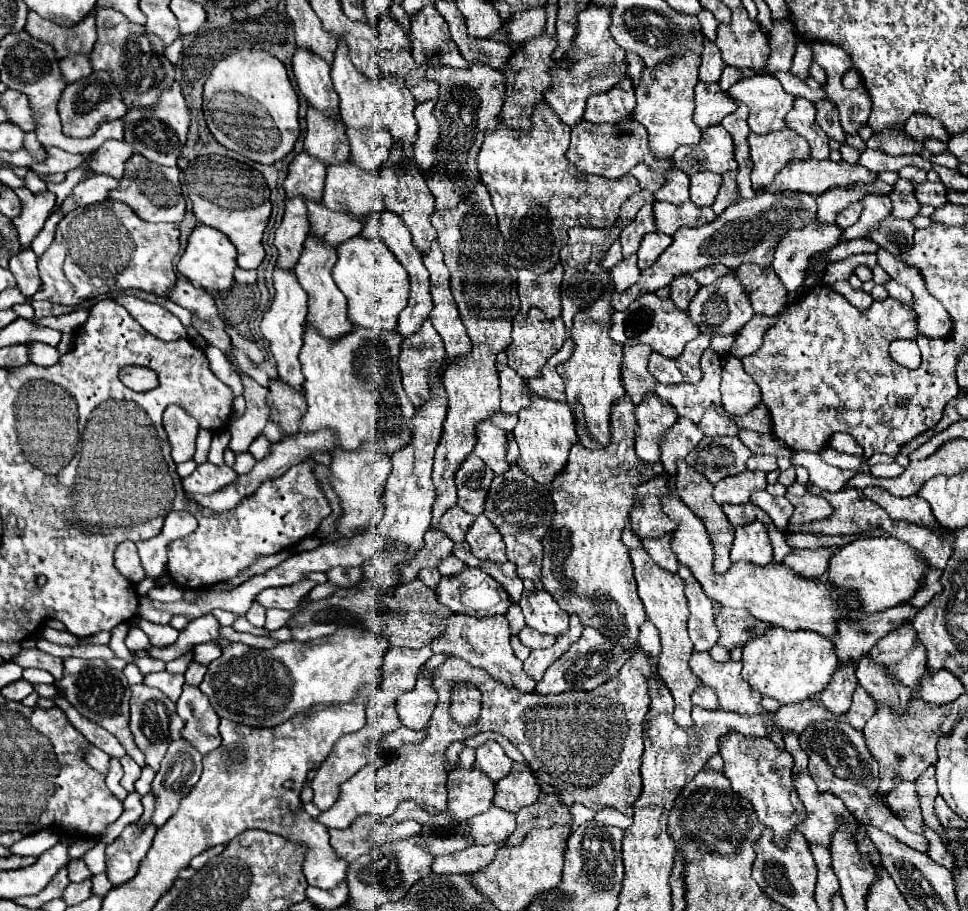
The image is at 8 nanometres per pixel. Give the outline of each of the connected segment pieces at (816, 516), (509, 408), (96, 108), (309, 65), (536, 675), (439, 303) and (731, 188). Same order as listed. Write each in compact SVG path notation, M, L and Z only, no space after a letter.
M806 492L804 496L786 494L786 498L794 506L794 514L790 518L792 524L806 524L812 520L822 520L822 518L828 518L834 510L830 502L820 494L812 494L812 492Z
M506 354L498 356L498 374L500 374L500 392L502 392L502 410L506 414L518 414L518 410L528 406L526 386L522 378L506 364Z
M100 70L100 72L92 72L88 78L82 78L80 82L68 84L60 96L58 110L60 110L64 134L74 138L88 138L100 128L100 124L124 116L128 112L128 106L124 104L116 84L112 84L108 72Z
M296 48L292 58L292 70L296 76L298 90L304 98L318 110L330 112L332 116L338 112L338 94L332 88L330 80L330 64L324 62L318 54L310 50Z
M572 614L570 616L570 628L568 628L568 632L562 634L562 636L558 636L554 646L550 646L546 650L532 650L530 656L524 662L524 672L530 678L534 678L536 682L540 682L542 680L542 674L546 672L546 668L552 666L570 648L570 644L574 644L580 638L582 630L584 628L582 628L580 620L576 618L576 614Z
M436 240L432 242L430 252L422 260L430 272L430 294L432 294L432 302L434 302L430 320L436 328L436 332L444 340L446 356L450 360L454 360L456 356L470 352L470 342L468 342L464 324L458 316L458 308L456 308L456 302L450 292L450 274L448 274L448 268L444 266L442 250Z
M726 172L722 178L724 178L724 184L716 196L716 202L712 204L712 210L716 214L722 214L724 208L728 208L732 202L740 200L740 190L736 186L736 172Z

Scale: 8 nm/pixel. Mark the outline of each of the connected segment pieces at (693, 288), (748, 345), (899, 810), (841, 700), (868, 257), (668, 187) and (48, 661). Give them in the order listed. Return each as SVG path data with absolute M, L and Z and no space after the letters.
M680 274L670 284L670 298L680 310L686 310L690 300L698 294L698 290L700 290L700 284L690 274Z
M752 316L752 320L744 326L744 330L740 330L740 334L736 334L736 342L732 344L730 354L736 356L736 358L744 358L744 356L752 354L756 348L760 348L764 332L766 332L774 322L776 322L776 316L772 316L772 318Z
M896 782L892 794L886 798L890 810L894 810L904 826L912 832L922 832L922 814L918 808L918 796L914 790L914 782Z
M852 662L840 666L840 670L836 670L836 674L832 676L832 682L828 682L828 686L820 694L816 694L816 698L830 712L844 714L848 710L848 706L852 704L852 694L858 684L854 672L856 672L856 666Z
M854 254L854 256L848 256L840 262L832 262L826 266L826 272L824 272L824 284L834 284L836 280L848 280L848 276L854 272L856 266L868 266L868 268L874 268L878 262L876 262L876 254Z
M672 172L666 176L666 184L654 194L656 200L666 200L670 204L682 204L690 200L690 178L682 172Z
M22 650L18 656L12 658L14 664L22 668L42 668L50 672L54 678L62 678L62 658L54 658L42 650Z

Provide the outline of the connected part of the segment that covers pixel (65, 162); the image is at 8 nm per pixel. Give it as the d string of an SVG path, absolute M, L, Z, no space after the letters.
M60 148L48 150L48 160L42 164L34 164L30 170L37 172L68 172L76 166L80 166L86 160L84 154L68 154Z

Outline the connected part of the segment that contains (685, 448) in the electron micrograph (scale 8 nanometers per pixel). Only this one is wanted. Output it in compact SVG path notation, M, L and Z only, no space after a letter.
M678 418L676 424L664 432L664 440L660 442L660 462L664 466L664 472L674 476L676 462L680 458L686 458L686 454L702 438L704 438L704 434L698 430L698 426L694 422L688 422L686 418Z

